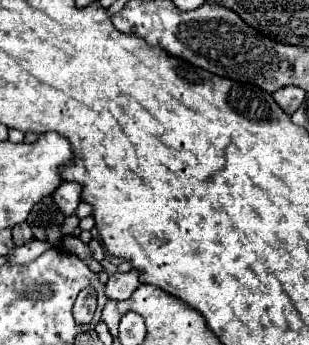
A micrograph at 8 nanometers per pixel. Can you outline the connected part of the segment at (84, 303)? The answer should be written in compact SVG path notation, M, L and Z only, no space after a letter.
M88 286L78 294L74 302L74 320L78 324L90 324L94 318L94 310L96 310L96 290Z

